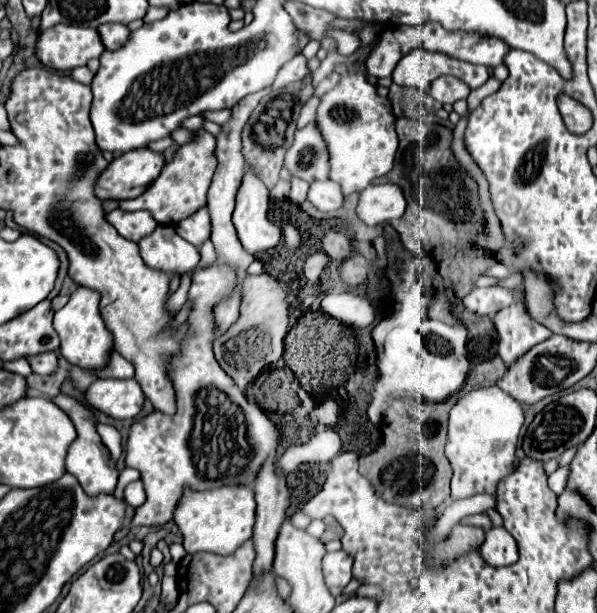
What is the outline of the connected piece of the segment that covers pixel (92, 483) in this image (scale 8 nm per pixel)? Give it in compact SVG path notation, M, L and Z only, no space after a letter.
M58 395L54 401L56 401L56 405L60 409L64 409L70 415L70 419L76 425L76 431L78 431L78 437L68 447L66 469L80 481L86 495L96 497L100 493L108 493L108 495L114 493L116 483L118 483L118 471L116 471L116 465L114 465L114 461L110 457L110 451L106 449L106 445L102 443L102 439L100 439L100 435L96 431L96 423L94 423L94 417L92 417L90 409L86 409L84 405L80 405L76 399L72 399L68 395Z

